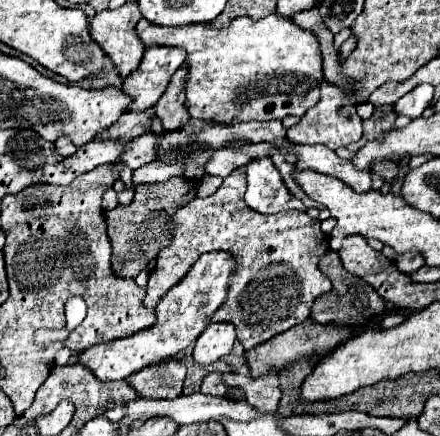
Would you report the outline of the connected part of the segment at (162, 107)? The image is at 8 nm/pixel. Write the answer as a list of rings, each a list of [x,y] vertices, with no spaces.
[[[178,70],[172,76],[164,96],[154,106],[156,116],[162,120],[164,130],[176,130],[176,126],[184,126],[190,118],[188,110],[184,110],[184,70]]]

